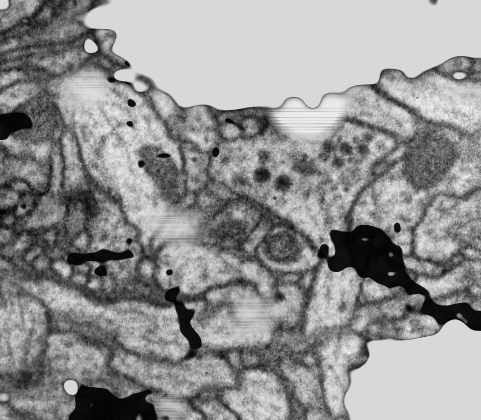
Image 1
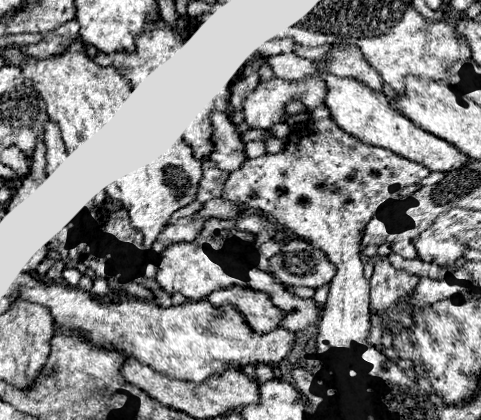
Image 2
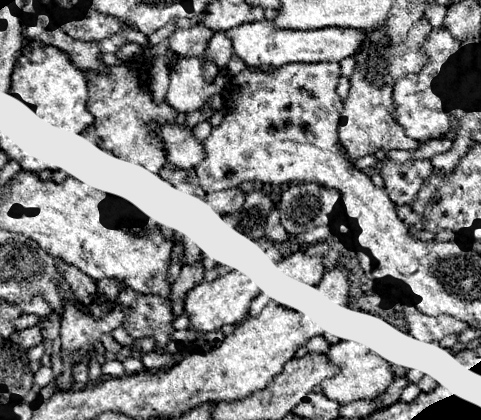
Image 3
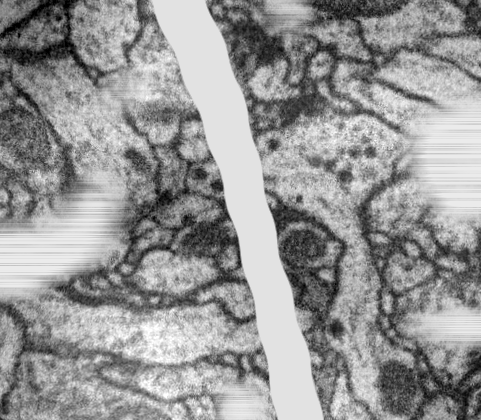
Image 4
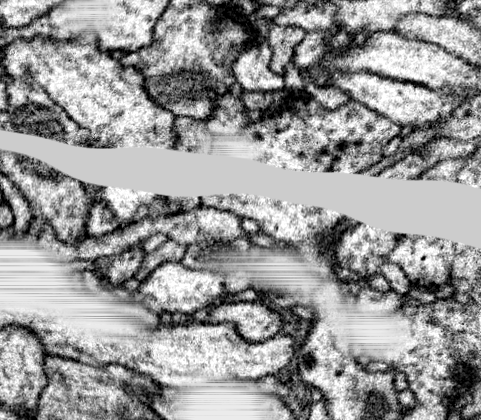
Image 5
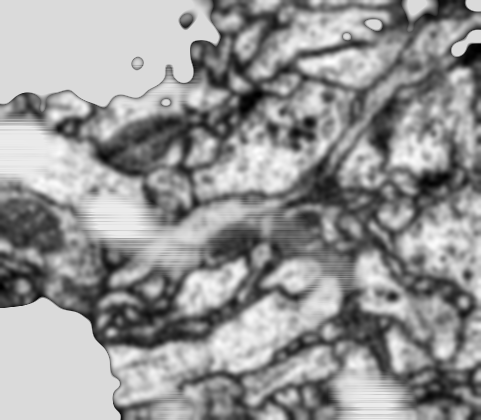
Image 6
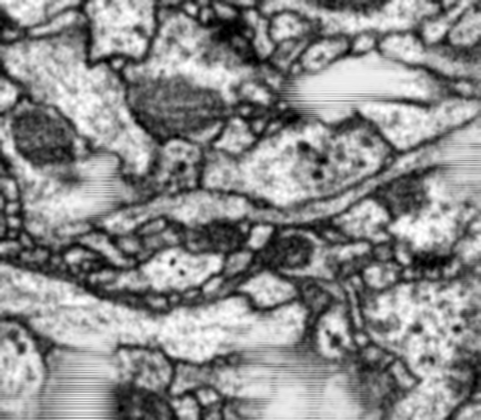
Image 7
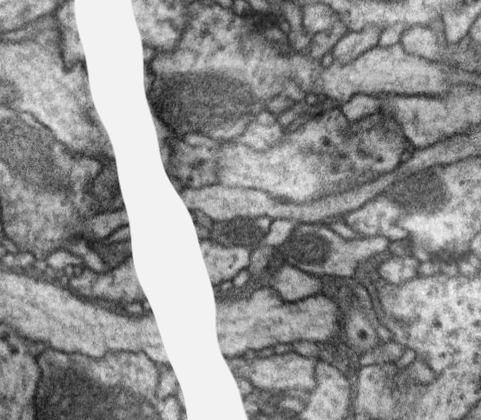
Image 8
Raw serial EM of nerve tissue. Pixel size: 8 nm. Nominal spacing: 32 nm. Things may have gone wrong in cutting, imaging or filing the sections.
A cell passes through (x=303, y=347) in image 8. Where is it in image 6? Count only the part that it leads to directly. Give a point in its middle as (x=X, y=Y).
(x=331, y=332)

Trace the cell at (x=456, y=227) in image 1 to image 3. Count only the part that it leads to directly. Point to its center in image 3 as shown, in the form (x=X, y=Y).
(x=419, y=97)

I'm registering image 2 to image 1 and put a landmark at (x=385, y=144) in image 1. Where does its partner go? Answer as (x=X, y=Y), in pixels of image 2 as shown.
(x=418, y=173)

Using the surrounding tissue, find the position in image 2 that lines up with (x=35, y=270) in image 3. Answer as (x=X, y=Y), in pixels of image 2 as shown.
(x=29, y=129)

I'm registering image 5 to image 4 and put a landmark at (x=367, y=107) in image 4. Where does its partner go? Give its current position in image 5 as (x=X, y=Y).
(x=352, y=97)

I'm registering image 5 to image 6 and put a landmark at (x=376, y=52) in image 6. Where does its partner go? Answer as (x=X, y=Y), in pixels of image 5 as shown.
(x=433, y=96)

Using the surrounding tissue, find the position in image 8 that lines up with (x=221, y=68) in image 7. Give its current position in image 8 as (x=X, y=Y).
(x=254, y=61)

